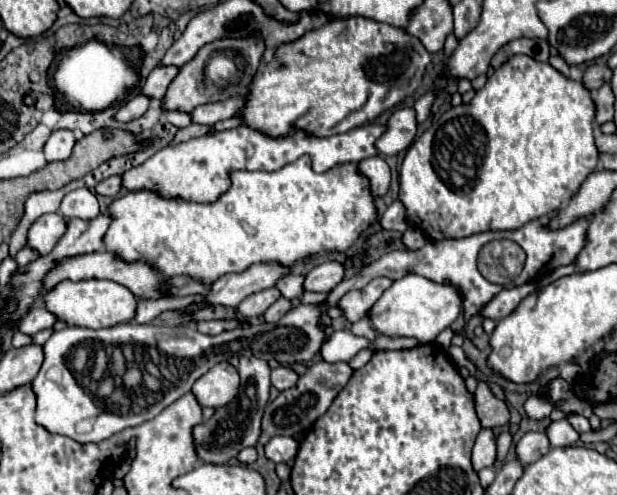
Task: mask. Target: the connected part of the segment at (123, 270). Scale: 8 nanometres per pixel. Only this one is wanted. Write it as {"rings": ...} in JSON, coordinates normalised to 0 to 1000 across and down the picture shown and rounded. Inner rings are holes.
{"rings":[[[156,507],[156,511],[139,511],[139,515],[120,515],[113,523],[100,523],[100,531],[88,531],[88,539],[68,564],[68,596],[84,588],[94,572],[100,572],[107,564],[113,564],[113,568],[178,564],[178,568],[188,568],[188,572],[198,572],[201,580],[207,580],[227,608],[263,604],[263,600],[276,600],[279,596],[272,560],[263,556],[259,543],[253,543],[253,539],[233,531],[233,527],[207,531],[191,511],[178,511],[178,507]]]}

